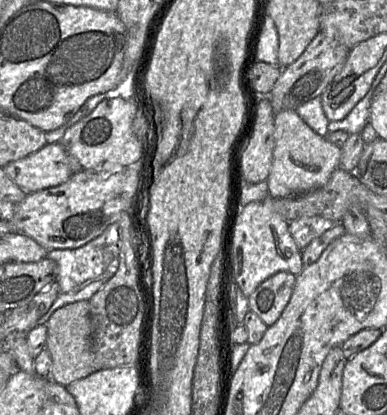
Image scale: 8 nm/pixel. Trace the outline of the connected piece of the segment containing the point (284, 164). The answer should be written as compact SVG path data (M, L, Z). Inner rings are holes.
M282 110L275 115L275 146L270 174L267 178L269 195L273 198L298 196L323 187L331 174L339 167L341 148L331 143L327 138L318 135L298 115L296 110Z

